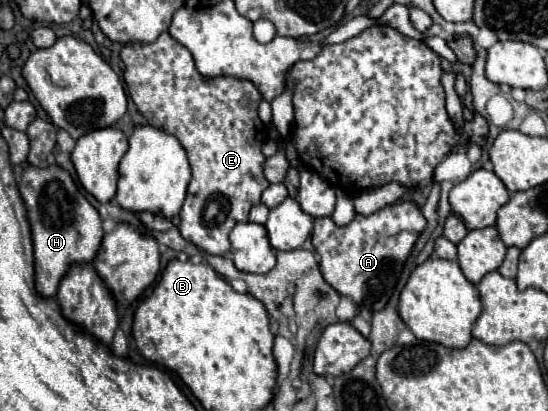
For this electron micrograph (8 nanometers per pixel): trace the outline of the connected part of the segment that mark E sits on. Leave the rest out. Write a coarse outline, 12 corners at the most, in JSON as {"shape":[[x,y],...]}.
{"shape":[[170,33],[124,83],[192,167],[182,237],[210,255],[270,185],[252,81],[204,81]]}

